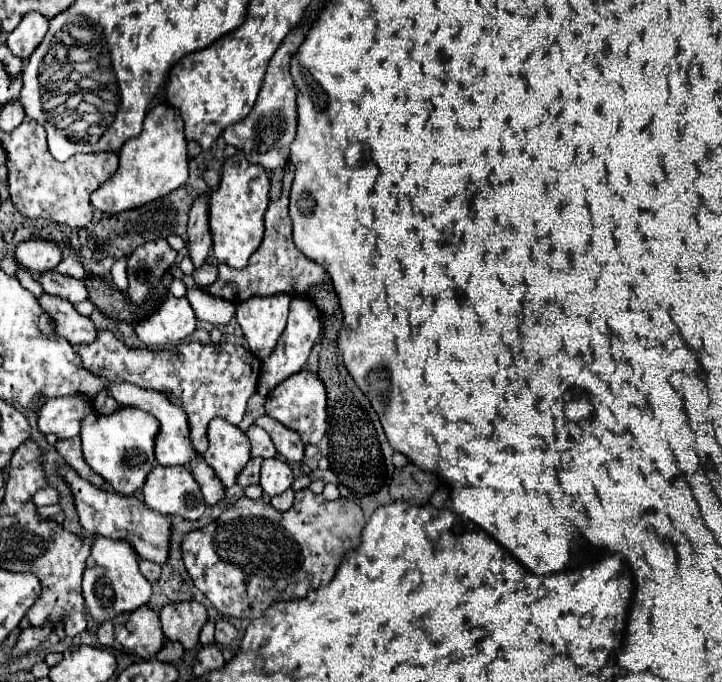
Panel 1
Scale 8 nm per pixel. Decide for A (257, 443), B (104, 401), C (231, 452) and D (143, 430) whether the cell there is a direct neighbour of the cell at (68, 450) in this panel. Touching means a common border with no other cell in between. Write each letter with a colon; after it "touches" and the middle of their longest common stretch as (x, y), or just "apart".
A: apart
B: apart
C: apart
D: touches (88, 463)

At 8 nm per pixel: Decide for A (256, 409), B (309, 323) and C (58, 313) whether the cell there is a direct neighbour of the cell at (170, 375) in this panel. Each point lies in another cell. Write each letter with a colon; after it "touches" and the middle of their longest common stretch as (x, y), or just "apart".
A: touches (245, 409)
B: touches (258, 377)
C: touches (88, 344)

